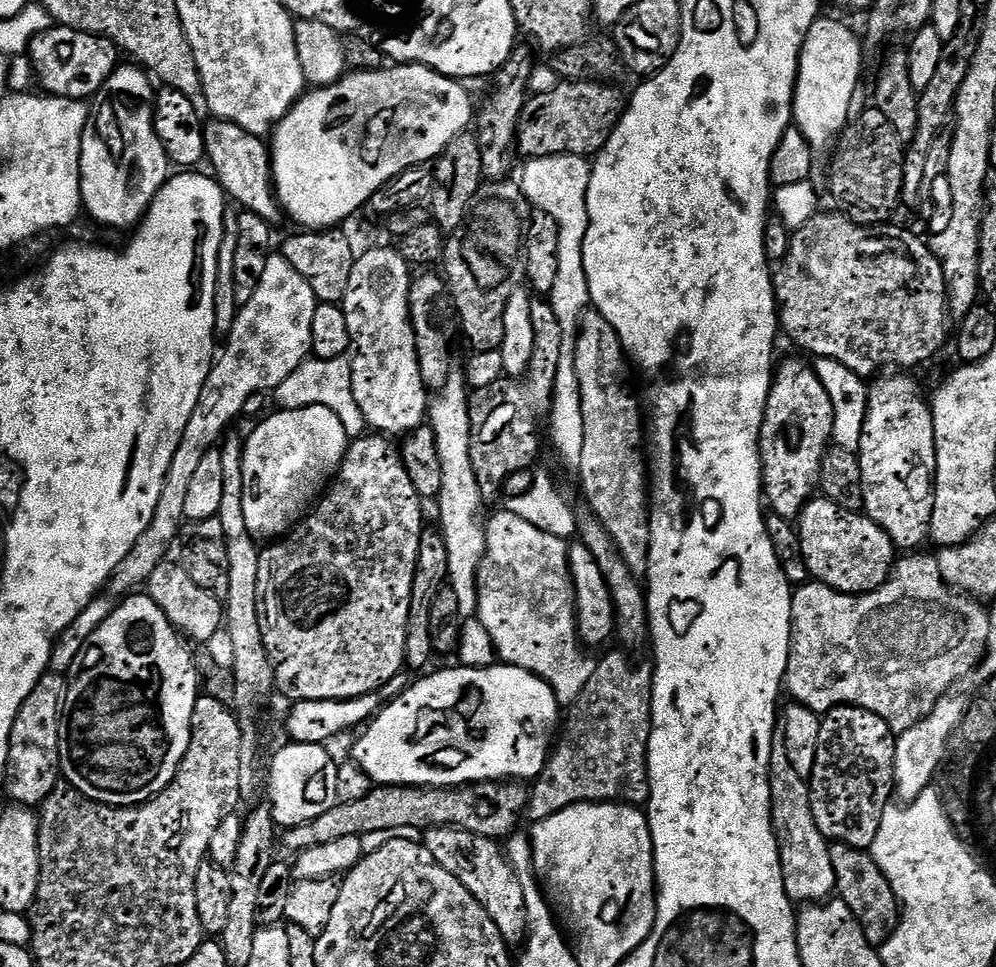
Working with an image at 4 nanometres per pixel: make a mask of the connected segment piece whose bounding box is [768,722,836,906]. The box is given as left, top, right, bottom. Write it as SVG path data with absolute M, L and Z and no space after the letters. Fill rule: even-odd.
M777 722L772 735L768 781L772 799L772 829L780 847L780 865L786 894L797 905L807 906L827 901L835 893L834 866L830 866L830 844L818 830L812 813L809 781L790 766L786 754L786 726Z

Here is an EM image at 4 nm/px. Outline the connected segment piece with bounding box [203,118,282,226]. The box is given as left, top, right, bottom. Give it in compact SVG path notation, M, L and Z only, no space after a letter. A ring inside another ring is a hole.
M215 118L203 125L204 155L207 163L212 163L214 179L224 189L225 197L235 202L243 211L258 214L268 224L279 225L282 209L272 186L272 158L270 148L261 137L242 130L234 122Z

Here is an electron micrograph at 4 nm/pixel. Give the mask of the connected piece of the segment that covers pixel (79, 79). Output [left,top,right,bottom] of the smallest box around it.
[26,26,118,101]

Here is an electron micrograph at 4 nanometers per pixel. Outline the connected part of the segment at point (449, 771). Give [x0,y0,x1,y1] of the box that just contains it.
[351,662,562,788]

